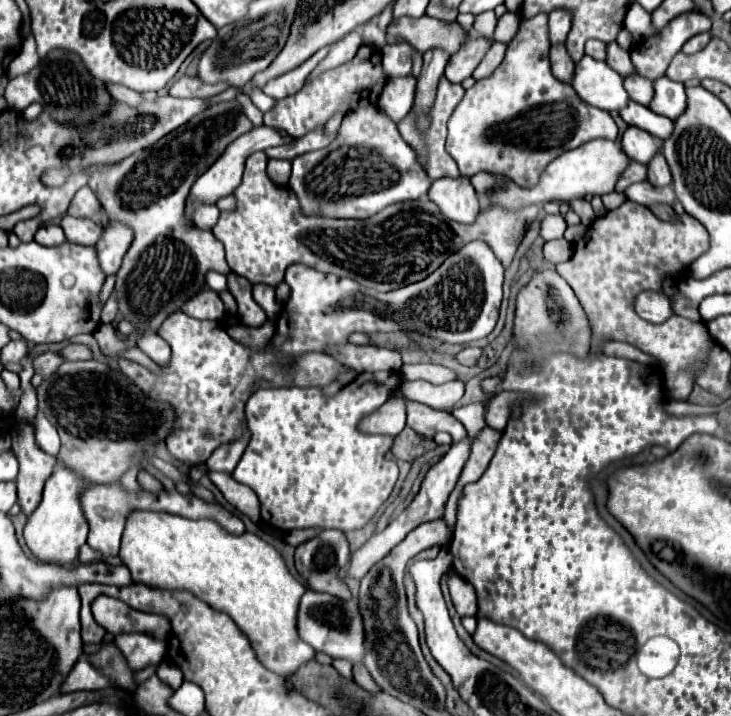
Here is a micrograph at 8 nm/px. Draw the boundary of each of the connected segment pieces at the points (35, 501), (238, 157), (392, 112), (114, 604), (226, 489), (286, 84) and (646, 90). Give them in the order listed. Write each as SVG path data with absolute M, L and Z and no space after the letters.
M20 422L10 434L12 434L12 452L20 464L20 472L16 478L18 502L24 514L32 514L40 504L44 482L52 474L56 458L46 454L36 444L34 428L30 424Z
M258 126L258 128L252 128L252 132L240 136L238 140L234 140L226 150L224 154L194 182L190 194L202 202L216 202L218 198L222 196L228 196L234 192L234 188L240 184L240 178L242 178L242 170L244 170L244 162L250 154L258 152L258 150L266 150L266 148L272 148L272 146L280 146L284 142L284 136L280 136L280 130L278 128L270 128L270 126Z
M414 76L388 80L380 94L380 100L378 100L380 110L384 110L394 122L400 122L412 108L414 88L416 88Z
M100 596L92 602L94 618L112 634L120 632L148 632L150 636L166 640L170 634L170 620L162 614L148 614L130 608L128 604Z
M208 472L208 476L237 511L246 514L252 522L260 520L260 503L251 488L236 482L228 472Z
M326 46L326 48L318 50L314 56L310 56L310 58L308 58L304 64L300 64L298 68L290 70L290 72L274 78L274 80L270 80L270 82L264 86L264 94L268 94L268 96L274 98L274 100L280 100L280 98L286 98L286 96L296 94L296 92L304 86L304 82L306 82L306 78L310 76L310 72L318 66L318 62L322 62L322 60L328 56L330 48L332 48L332 46Z
M630 76L626 78L626 88L628 88L628 94L632 96L634 102L642 104L642 106L650 106L652 98L654 98L654 84L648 80L648 78L642 78L642 76Z

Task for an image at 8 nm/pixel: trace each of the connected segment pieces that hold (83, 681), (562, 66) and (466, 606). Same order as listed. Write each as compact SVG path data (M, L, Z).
M80 658L68 678L64 680L64 686L60 692L76 692L76 690L104 690L112 682L106 674L102 674L98 668L94 668L86 658Z
M552 46L550 48L550 62L552 62L552 74L564 84L572 84L574 64L572 64L572 58L568 56L564 46Z
M448 574L448 586L450 586L450 596L454 602L454 608L460 616L476 616L478 612L478 598L474 588L458 575Z

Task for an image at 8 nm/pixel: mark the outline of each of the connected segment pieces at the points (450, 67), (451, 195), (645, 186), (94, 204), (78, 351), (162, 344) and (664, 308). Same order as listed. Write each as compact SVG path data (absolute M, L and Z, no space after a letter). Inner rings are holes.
M472 32L472 44L468 44L468 48L462 48L460 52L456 52L456 56L450 56L444 76L450 82L462 82L468 76L472 76L472 72L484 58L488 46L490 46L490 40Z
M464 176L434 180L428 196L440 212L454 222L472 224L480 212L476 190Z
M644 180L644 182L636 182L632 186L626 188L626 198L632 200L632 202L638 202L638 204L654 204L654 202L664 202L664 204L672 204L676 198L674 198L674 192L672 188L650 188L650 184Z
M80 188L76 192L76 196L70 202L68 214L70 216L78 216L78 218L94 218L98 212L102 210L96 194L92 192L92 188Z
M70 344L62 350L62 354L68 360L92 360L94 358L92 348L86 346L86 344Z
M154 334L154 336L144 336L144 340L140 340L138 348L140 348L144 354L148 354L156 364L168 366L172 352L170 352L168 342L162 340L158 334Z
M652 290L640 292L636 296L634 310L636 314L642 314L642 318L648 322L666 322L670 316L676 314L672 308L672 300L666 294Z

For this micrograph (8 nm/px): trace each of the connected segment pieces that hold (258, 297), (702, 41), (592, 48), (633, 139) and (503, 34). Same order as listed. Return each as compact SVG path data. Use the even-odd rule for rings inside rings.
M256 284L256 286L252 288L252 296L254 296L254 300L262 306L267 318L270 320L275 319L282 310L282 306L276 302L274 288L268 286L268 284Z
M704 32L704 34L696 34L696 36L692 36L686 44L684 44L684 48L682 48L682 52L684 54L694 54L694 52L698 52L698 50L702 50L708 42L710 42L710 34L708 32Z
M588 40L586 54L596 58L596 60L606 60L606 44L600 40Z
M632 126L622 136L622 150L630 160L640 162L642 166L648 166L652 158L662 152L662 144L662 140L656 140L652 134Z
M506 12L498 20L498 26L496 26L496 32L494 32L494 40L498 40L498 42L510 42L516 36L518 26L520 26L520 16L512 14L512 12Z

